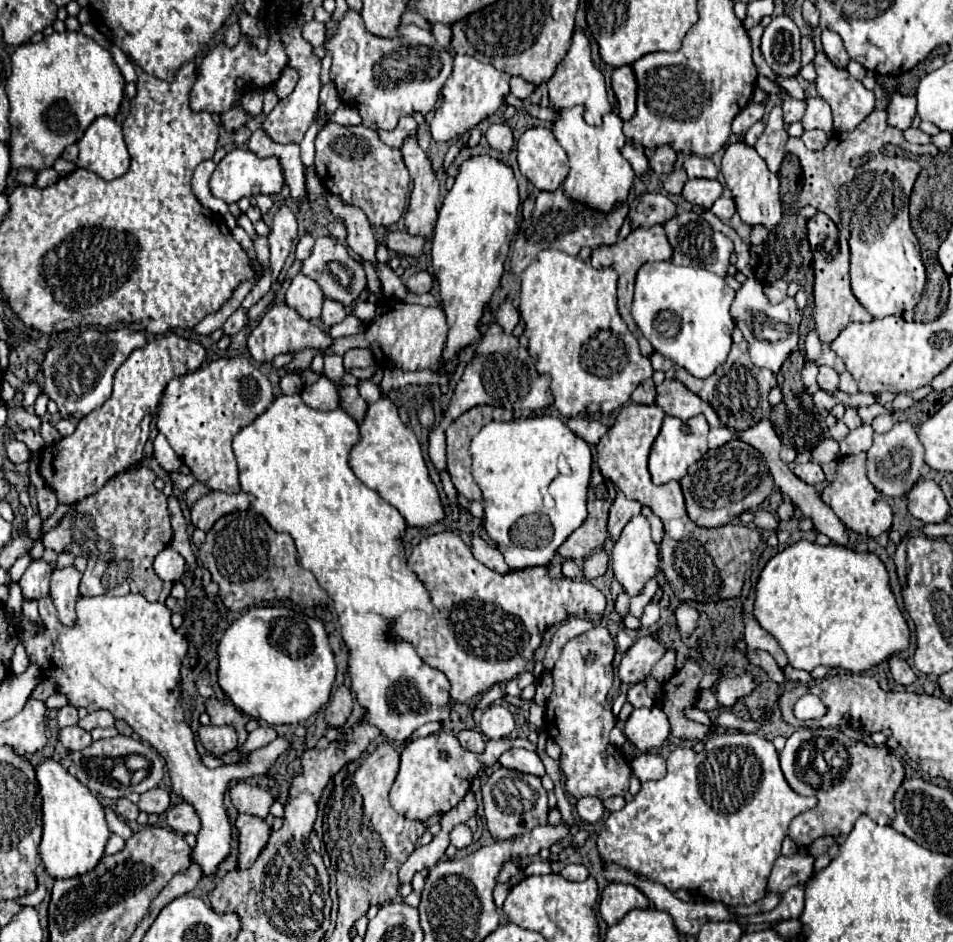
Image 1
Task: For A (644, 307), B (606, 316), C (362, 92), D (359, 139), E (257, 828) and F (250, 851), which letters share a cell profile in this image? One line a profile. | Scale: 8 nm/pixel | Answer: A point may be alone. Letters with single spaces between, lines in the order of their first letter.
A
B
C
D
E F

